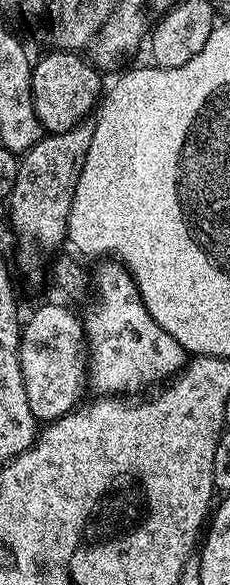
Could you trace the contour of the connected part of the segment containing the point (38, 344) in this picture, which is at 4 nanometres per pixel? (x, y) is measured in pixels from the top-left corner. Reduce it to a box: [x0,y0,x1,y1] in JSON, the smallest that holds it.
[21,303,87,421]

